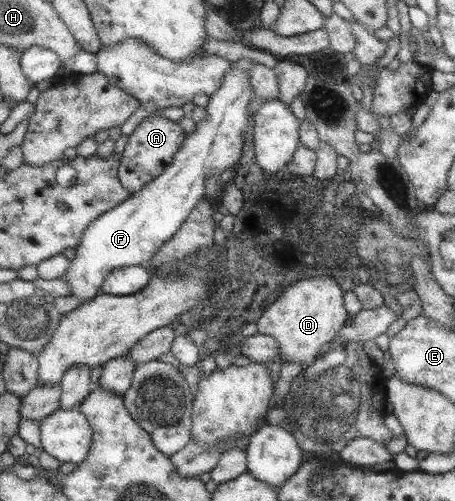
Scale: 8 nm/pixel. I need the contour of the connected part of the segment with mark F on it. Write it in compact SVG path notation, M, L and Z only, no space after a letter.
M240 58L229 62L231 68L223 76L217 92L208 96L205 109L205 118L195 123L195 130L186 134L181 147L175 151L173 162L165 168L161 175L156 176L149 183L132 193L122 203L116 204L108 212L95 219L85 231L82 232L78 247L75 248L75 256L70 260L69 268L64 276L70 286L70 295L78 298L81 302L89 300L99 294L99 288L106 274L114 268L145 266L154 255L166 244L172 236L178 232L179 227L187 220L187 216L193 212L196 204L205 194L204 184L210 176L221 174L227 168L235 167L241 157L243 146L243 128L247 122L247 104L251 102L251 84L249 84L249 69L255 61L248 58Z

